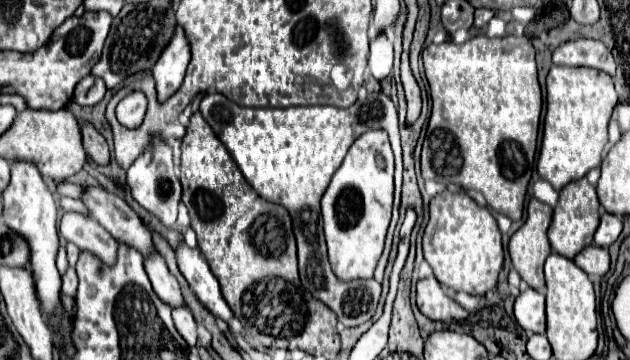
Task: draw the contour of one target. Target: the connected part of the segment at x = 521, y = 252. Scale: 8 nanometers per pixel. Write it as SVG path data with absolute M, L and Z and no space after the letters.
M532 198L526 210L526 222L518 228L508 242L508 252L512 264L520 278L534 290L544 292L544 272L542 264L552 252L546 238L546 230L552 220L552 206Z

